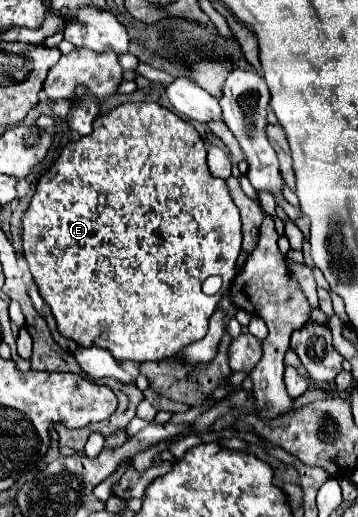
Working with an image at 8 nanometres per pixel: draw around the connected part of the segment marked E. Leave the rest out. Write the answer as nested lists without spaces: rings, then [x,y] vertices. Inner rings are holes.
[[[124,103],[116,109],[112,109],[106,115],[100,115],[94,121],[94,133],[68,143],[54,167],[42,175],[42,179],[36,185],[36,193],[22,217],[24,233],[22,233],[22,247],[24,247],[24,257],[30,265],[30,273],[34,277],[34,283],[38,285],[38,291],[42,299],[48,303],[52,315],[56,317],[58,331],[64,337],[74,339],[82,347],[102,347],[108,349],[118,361],[164,361],[180,353],[182,347],[188,343],[194,343],[202,339],[208,331],[208,319],[216,311],[220,299],[228,293],[232,279],[236,275],[236,259],[240,253],[242,245],[242,233],[240,233],[240,215],[238,209],[228,193],[226,181],[216,179],[210,175],[208,165],[206,165],[206,145],[198,131],[166,107],[160,107],[158,103]],[[210,275],[220,275],[224,285],[222,291],[206,297],[202,293],[202,283]]]

